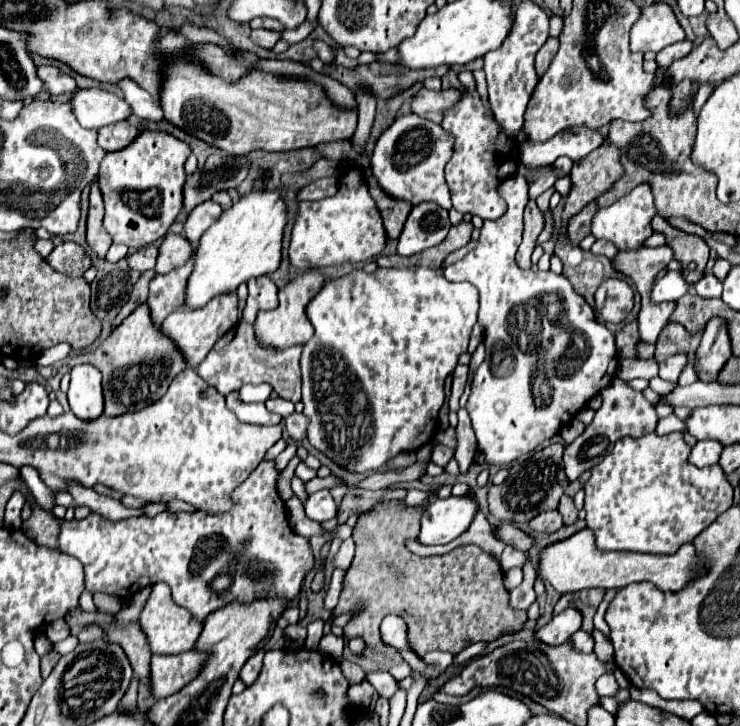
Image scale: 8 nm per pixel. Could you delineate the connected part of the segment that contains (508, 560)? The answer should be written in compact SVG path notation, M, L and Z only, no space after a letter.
M507 545L502 552L500 565L503 571L507 571L513 567L522 568L528 558L527 552L516 550L510 545Z

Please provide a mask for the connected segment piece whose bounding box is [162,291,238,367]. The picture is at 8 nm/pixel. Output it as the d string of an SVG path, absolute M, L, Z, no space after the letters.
M232 291L232 293L212 297L212 301L208 301L204 307L198 307L198 309L190 309L188 305L180 305L162 323L162 331L168 333L176 341L176 345L182 349L188 365L198 367L200 361L204 361L204 357L208 355L208 351L214 347L214 343L224 333L228 333L236 323L238 323L238 295L236 295L236 291Z

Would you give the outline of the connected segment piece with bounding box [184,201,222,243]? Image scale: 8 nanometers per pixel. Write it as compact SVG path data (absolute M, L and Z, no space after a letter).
M204 201L200 203L186 219L184 223L184 237L190 243L198 243L200 237L204 235L204 231L216 221L216 217L220 217L222 209L220 205L216 205L214 201Z

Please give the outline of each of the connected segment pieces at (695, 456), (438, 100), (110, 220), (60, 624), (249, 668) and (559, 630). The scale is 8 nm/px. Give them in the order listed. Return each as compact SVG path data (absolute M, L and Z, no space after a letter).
M698 441L692 447L692 453L688 457L688 463L696 467L706 467L718 463L718 457L722 453L722 445L716 445L716 441Z
M420 89L412 101L412 113L428 121L440 123L440 109L448 109L448 105L456 103L458 99L460 99L460 91L456 89L448 89L448 91Z
M142 131L132 145L104 157L98 185L106 205L104 229L112 235L114 243L140 249L166 235L182 209L180 189L186 177L184 161L190 153L192 151L184 141L178 141L168 133Z
M63 618L55 620L48 625L46 635L53 644L56 644L70 635L69 626Z
M260 649L260 651L256 651L256 655L252 655L252 657L246 661L246 665L242 667L240 679L242 679L242 683L244 683L246 687L250 687L250 685L256 681L258 673L260 673L260 667L262 667L262 657L264 657L264 651Z
M566 609L560 615L554 615L548 625L534 631L534 637L546 645L560 645L570 635L580 629L580 613L576 609Z

